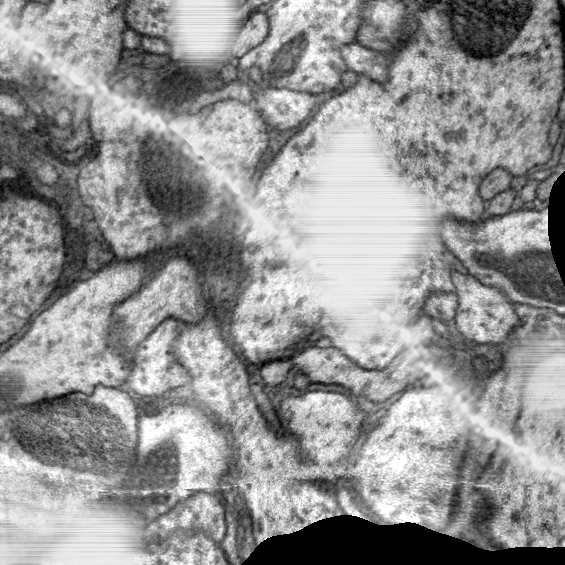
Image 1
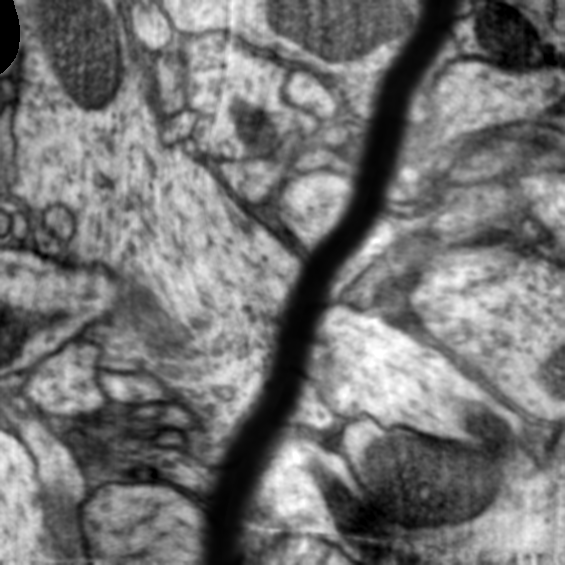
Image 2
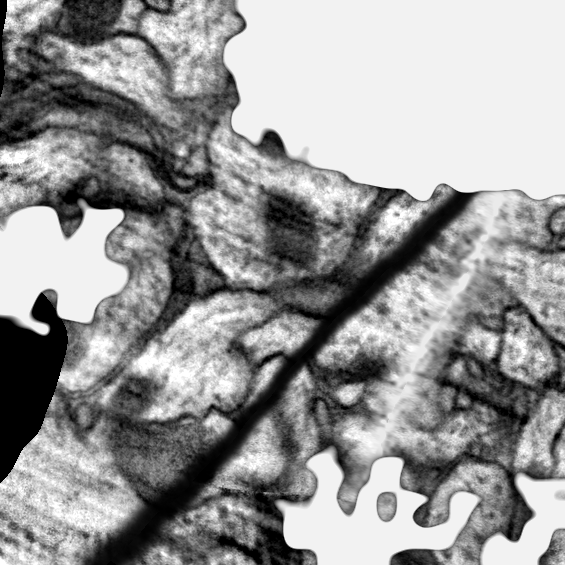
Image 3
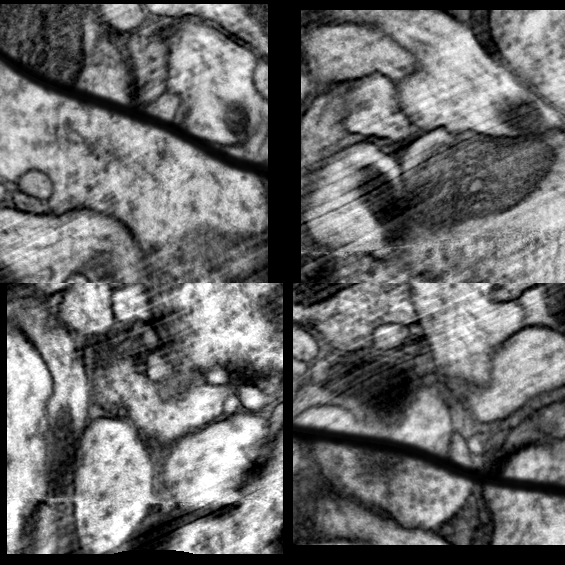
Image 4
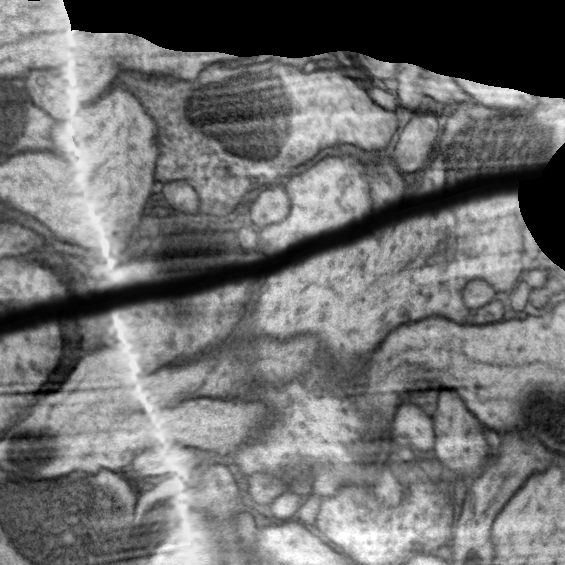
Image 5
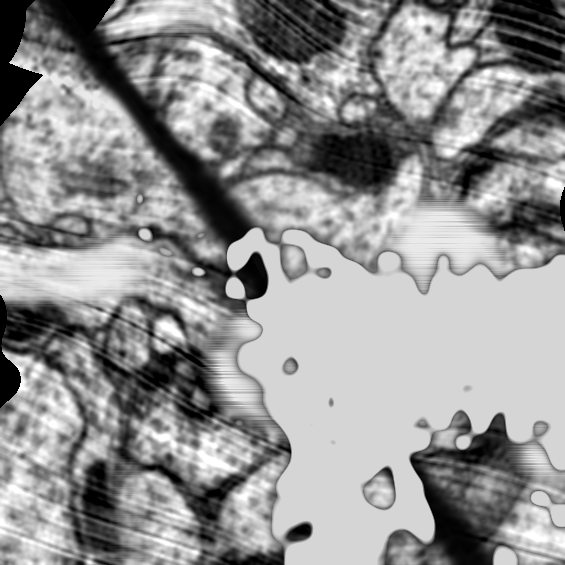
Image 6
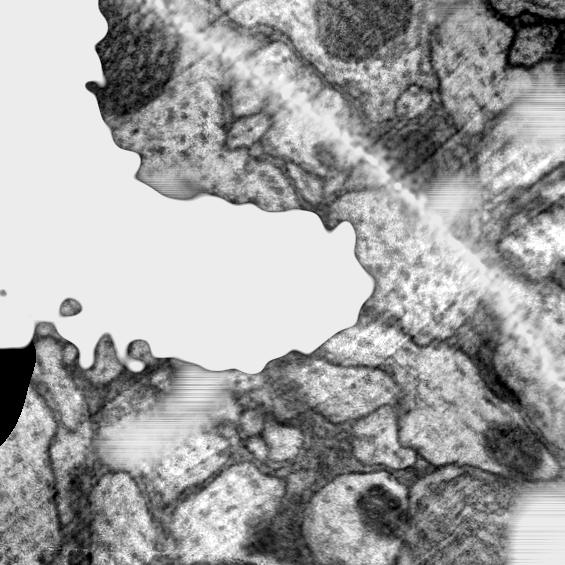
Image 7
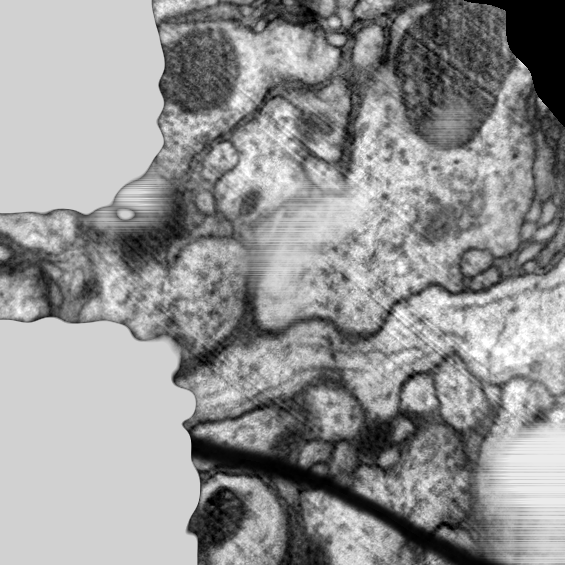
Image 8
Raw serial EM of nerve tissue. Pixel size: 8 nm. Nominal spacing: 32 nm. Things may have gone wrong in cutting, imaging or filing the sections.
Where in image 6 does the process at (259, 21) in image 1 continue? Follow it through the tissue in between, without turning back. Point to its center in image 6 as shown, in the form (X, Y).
(264, 96)

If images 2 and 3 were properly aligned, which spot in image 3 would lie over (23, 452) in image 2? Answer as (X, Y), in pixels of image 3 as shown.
(563, 436)

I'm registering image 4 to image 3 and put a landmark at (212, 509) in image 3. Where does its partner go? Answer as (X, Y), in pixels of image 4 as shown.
(382, 270)

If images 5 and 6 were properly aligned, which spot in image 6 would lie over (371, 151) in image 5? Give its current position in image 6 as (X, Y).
(145, 39)

